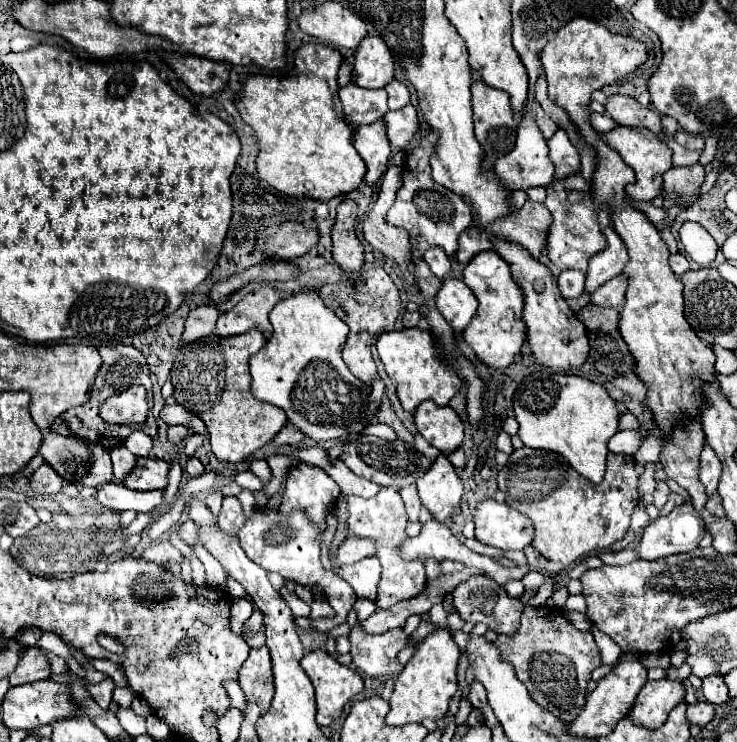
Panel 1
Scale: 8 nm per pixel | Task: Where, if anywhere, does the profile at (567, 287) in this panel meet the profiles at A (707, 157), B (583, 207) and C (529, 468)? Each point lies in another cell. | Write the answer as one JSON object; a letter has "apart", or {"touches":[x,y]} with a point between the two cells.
{"A":"apart","B":{"touches":[573,269]},"C":"apart"}

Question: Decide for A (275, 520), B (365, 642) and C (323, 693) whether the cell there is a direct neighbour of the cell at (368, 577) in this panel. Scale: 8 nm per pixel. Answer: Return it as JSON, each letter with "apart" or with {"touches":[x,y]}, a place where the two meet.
{"A":{"touches":[348,584]},"B":"apart","C":"apart"}

